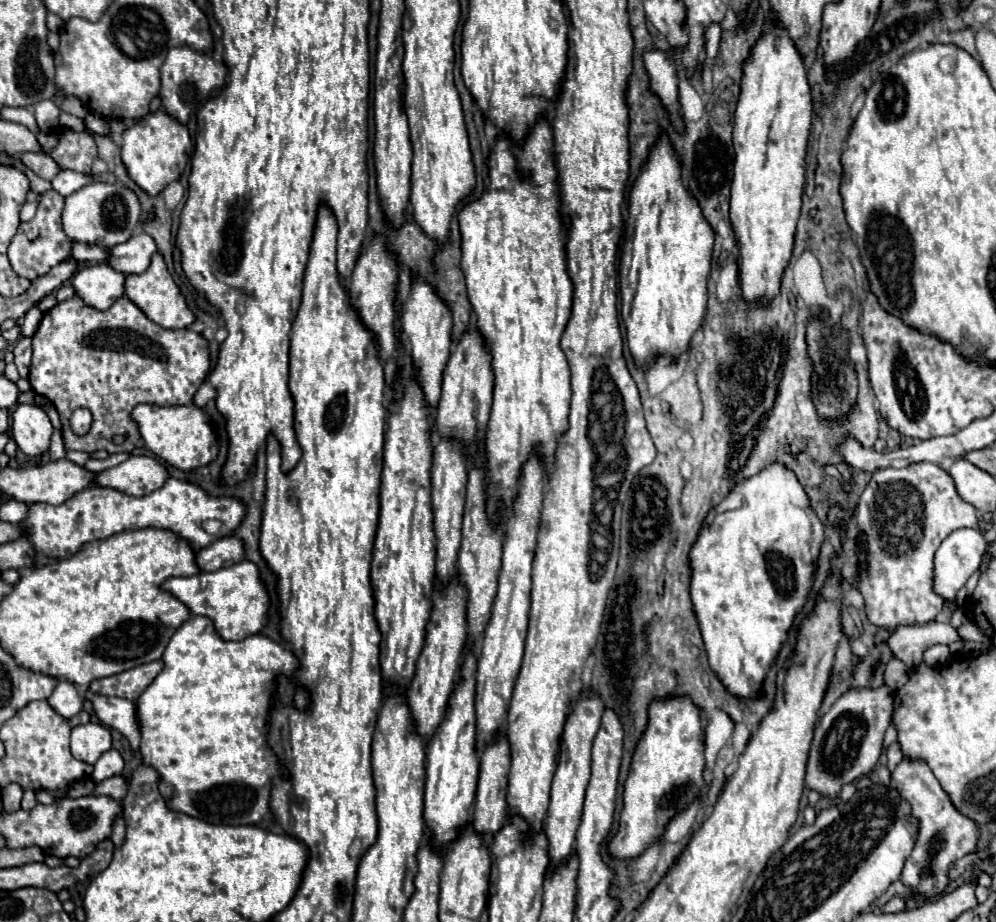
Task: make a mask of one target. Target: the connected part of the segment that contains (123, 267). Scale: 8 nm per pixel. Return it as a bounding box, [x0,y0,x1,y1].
[106,232,156,274]

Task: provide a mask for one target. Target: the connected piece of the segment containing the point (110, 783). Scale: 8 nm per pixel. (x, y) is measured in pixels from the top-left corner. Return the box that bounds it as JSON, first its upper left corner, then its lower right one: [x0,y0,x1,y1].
[94,776,128,802]

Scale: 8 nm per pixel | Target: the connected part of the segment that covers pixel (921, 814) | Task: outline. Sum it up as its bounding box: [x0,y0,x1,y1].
[890,758,978,900]

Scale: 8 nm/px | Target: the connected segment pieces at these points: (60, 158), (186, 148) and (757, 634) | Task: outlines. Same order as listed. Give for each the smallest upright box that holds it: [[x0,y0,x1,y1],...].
[[50,128,98,174],[122,110,194,196],[690,464,824,700]]

